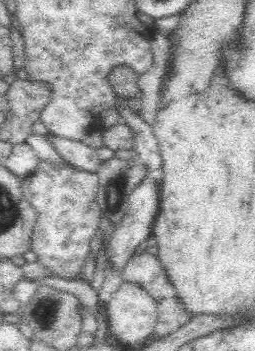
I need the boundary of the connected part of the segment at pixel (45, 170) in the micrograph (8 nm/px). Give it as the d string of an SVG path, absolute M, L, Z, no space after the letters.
M41 161L33 172L20 179L22 196L38 212L38 217L31 231L30 251L36 256L38 262L45 270L54 277L65 280L81 280L83 266L91 253L91 240L96 237L99 230L102 211L97 202L99 177L96 172L81 170L73 166L61 164L56 166L51 162Z

